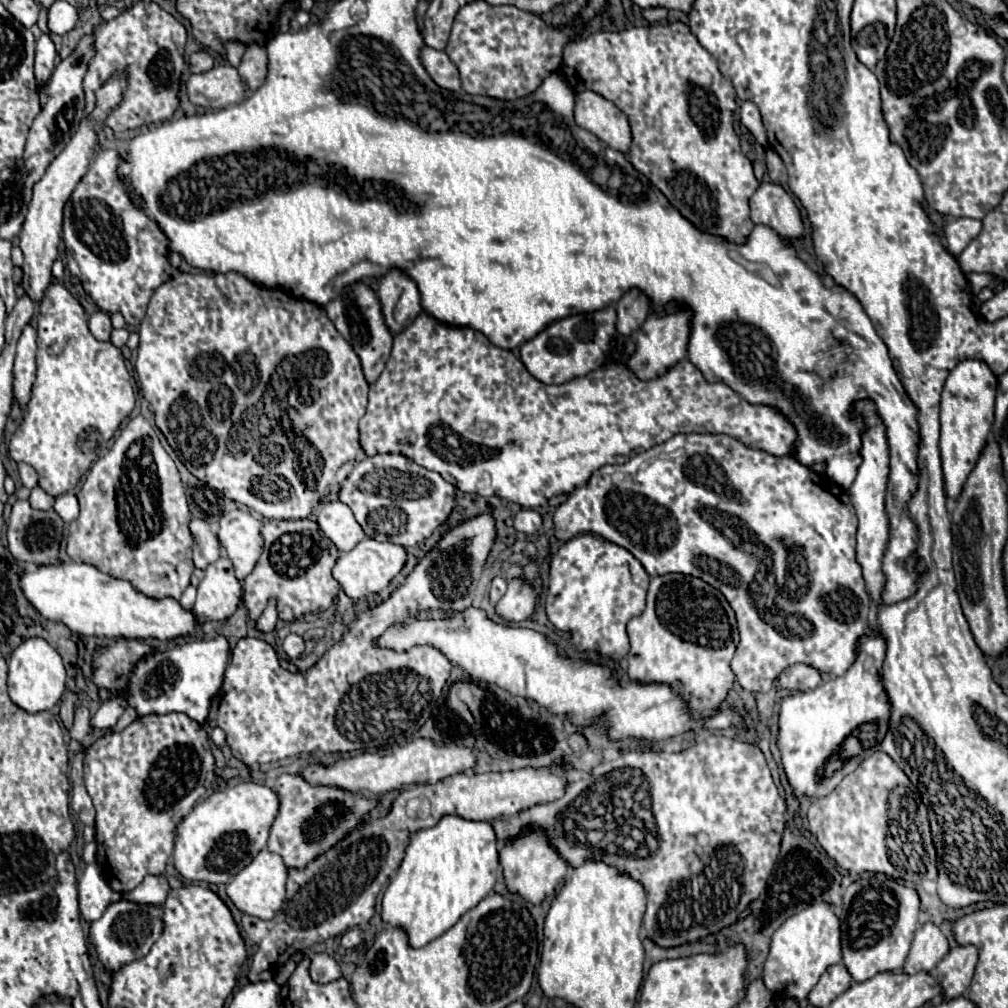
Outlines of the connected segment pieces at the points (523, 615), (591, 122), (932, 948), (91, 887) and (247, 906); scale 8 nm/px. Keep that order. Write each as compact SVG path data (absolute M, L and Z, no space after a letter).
M523 578L509 580L509 588L497 602L497 614L509 622L527 620L537 606L535 586Z
M585 90L575 94L575 122L595 134L611 148L627 154L631 144L631 128L625 114L601 94Z
M925 922L915 932L911 952L905 960L903 972L907 972L907 974L915 974L921 970L931 972L947 952L949 952L947 936L939 930L937 924Z
M87 864L81 880L79 880L79 910L87 922L99 920L105 908L111 904L111 900L119 900L121 894L117 894L103 878L99 866Z
M265 848L253 858L253 862L247 868L243 868L227 884L227 894L243 914L251 914L251 916L257 916L261 920L271 920L283 906L285 882L287 882L287 868L285 868L281 856L273 854Z

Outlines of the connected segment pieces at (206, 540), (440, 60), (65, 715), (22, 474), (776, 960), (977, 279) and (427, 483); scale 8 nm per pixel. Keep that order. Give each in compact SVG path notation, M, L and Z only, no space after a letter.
M191 520L191 534L195 540L193 546L193 562L197 568L205 570L211 562L215 562L221 556L221 546L217 536L211 532L209 524L205 520Z
M423 46L419 52L421 64L425 66L427 74L433 78L433 82L441 88L447 90L461 90L461 80L459 80L459 72L453 66L453 62L449 60L449 56L441 50L433 50L429 46Z
M65 692L63 702L61 702L61 720L67 728L71 728L71 724L73 724L75 708L77 708L77 694L75 692Z
M19 462L17 468L19 468L19 478L21 478L21 482L23 482L25 488L33 488L33 486L37 486L37 472L35 472L29 464Z
M819 902L817 906L809 906L809 910L801 910L801 914L793 914L793 918L787 918L783 926L777 930L777 934L773 934L771 952L763 968L763 980L771 992L803 1000L809 996L819 976L829 966L839 962L841 962L839 918L833 906L829 906L827 902Z
M969 274L969 284L973 288L973 294L979 294L979 290L989 286L991 282L993 282L991 274Z
M377 454L365 458L355 466L355 470L349 474L347 482L339 492L339 500L353 510L357 522L361 524L361 528L369 538L375 538L375 528L377 528L377 540L381 542L389 540L393 544L401 544L409 548L427 540L449 518L449 514L455 508L455 486L443 480L441 474L423 468L401 454Z

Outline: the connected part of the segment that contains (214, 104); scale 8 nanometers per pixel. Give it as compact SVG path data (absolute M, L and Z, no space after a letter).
M219 64L203 74L191 74L187 80L189 102L201 108L225 108L245 98L247 86L231 64Z

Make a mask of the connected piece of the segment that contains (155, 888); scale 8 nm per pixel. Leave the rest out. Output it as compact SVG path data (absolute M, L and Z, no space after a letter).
M147 874L137 888L125 894L125 898L139 904L163 904L167 892L169 892L169 882L165 874L157 874L157 876Z

